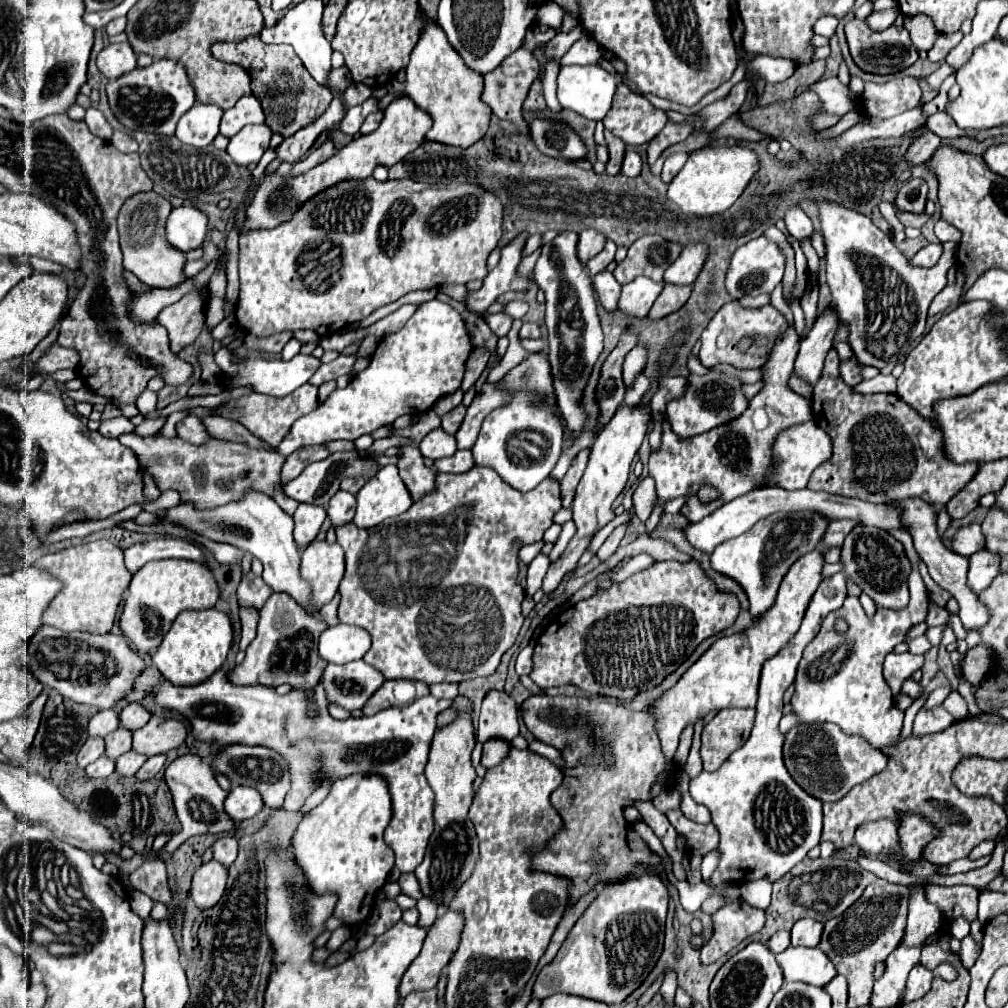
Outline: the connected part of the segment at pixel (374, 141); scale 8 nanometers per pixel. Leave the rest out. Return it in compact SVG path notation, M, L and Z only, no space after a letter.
M396 97L384 109L382 123L376 131L352 139L348 145L338 149L336 155L332 155L328 161L316 165L308 173L304 173L300 177L290 177L290 175L280 177L276 173L264 175L262 185L258 187L254 199L246 207L248 219L246 219L244 229L272 229L278 223L288 221L292 217L290 213L294 213L298 205L302 205L304 201L308 201L312 195L320 193L322 189L326 189L338 181L344 181L344 179L366 179L372 175L372 169L378 163L390 167L390 165L402 161L408 153L412 153L424 141L426 131L430 127L432 127L432 119L418 105L414 105L414 101L410 97Z

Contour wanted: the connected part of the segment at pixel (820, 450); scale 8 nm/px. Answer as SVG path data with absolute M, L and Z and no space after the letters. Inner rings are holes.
M806 421L780 433L774 443L774 453L778 459L774 471L776 485L782 489L804 489L812 471L832 457L832 439L828 439L828 433L824 433L824 429L820 429L814 421Z

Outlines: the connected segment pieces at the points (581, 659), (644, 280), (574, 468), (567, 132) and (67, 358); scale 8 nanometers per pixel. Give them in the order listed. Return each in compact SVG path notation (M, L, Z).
M692 559L692 561L686 561L686 563L680 563L680 561L654 563L652 567L648 567L648 569L640 571L640 573L628 577L626 581L616 583L616 585L610 587L608 591L598 591L598 593L592 595L590 599L582 599L582 601L578 601L576 605L568 605L568 607L564 609L564 623L560 623L560 621L554 619L554 621L550 623L550 627L548 627L548 631L550 631L552 635L544 641L544 645L540 645L540 643L536 645L536 651L534 651L534 655L532 655L534 667L532 667L530 679L532 679L538 687L542 687L542 689L560 687L560 685L574 685L574 687L578 687L578 689L582 689L582 691L586 691L586 693L590 693L590 695L608 695L608 697L618 697L618 699L632 699L638 691L646 691L646 689L652 689L654 685L658 685L658 683L660 683L668 673L672 673L706 637L710 637L710 635L714 635L714 633L720 633L722 629L730 627L730 625L734 623L738 611L740 611L738 597L736 597L734 593L720 593L720 591L716 589L714 581L706 575L706 571L700 567L698 561Z
M636 277L628 285L622 287L620 301L618 301L618 311L622 311L628 317L634 319L644 319L660 295L664 283L654 283L648 277Z
M582 449L576 459L572 461L568 473L564 475L562 483L560 483L560 489L562 489L562 505L568 507L572 503L572 497L574 497L574 491L576 491L576 485L584 473L584 467L586 467L586 461L588 461L588 453L590 449Z
M534 119L530 123L530 137L536 143L538 151L550 157L582 159L586 155L586 147L580 137L562 123Z
M54 341L46 353L42 355L42 359L36 363L36 367L40 369L42 375L48 375L56 369L68 369L68 367L76 367L78 365L78 351L76 349L68 349L58 345L58 341Z

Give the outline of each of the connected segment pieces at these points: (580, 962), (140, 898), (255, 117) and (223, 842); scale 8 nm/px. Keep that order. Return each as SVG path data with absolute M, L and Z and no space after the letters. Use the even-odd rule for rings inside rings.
M640 875L620 885L608 887L604 893L600 893L594 899L594 903L584 911L584 915L570 929L566 941L562 943L552 963L548 963L538 973L534 981L532 997L544 999L554 993L568 993L568 995L580 995L580 997L604 1001L608 1005L624 1001L646 979L646 963L650 973L650 969L654 967L654 963L662 953L666 911L668 911L668 889L664 881L660 881L660 877L656 875Z
M133 890L129 895L129 902L133 912L140 918L146 920L150 916L153 901L146 894L138 890Z
M254 95L242 97L232 109L224 111L222 123L220 123L220 133L224 137L234 137L244 125L260 125L264 123L264 113L260 107L260 101Z
M222 837L212 845L212 859L220 861L224 867L230 867L230 863L236 859L236 853L238 853L236 837Z

